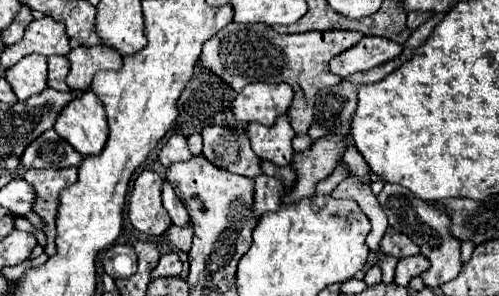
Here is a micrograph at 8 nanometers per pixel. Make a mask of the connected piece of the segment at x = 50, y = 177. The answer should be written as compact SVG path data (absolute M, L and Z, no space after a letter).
M64 168L64 170L26 170L24 180L36 190L36 200L32 210L42 218L44 222L44 234L46 234L46 246L44 252L52 256L56 252L54 238L56 238L56 212L58 212L58 192L66 186L72 186L78 178L76 168Z

